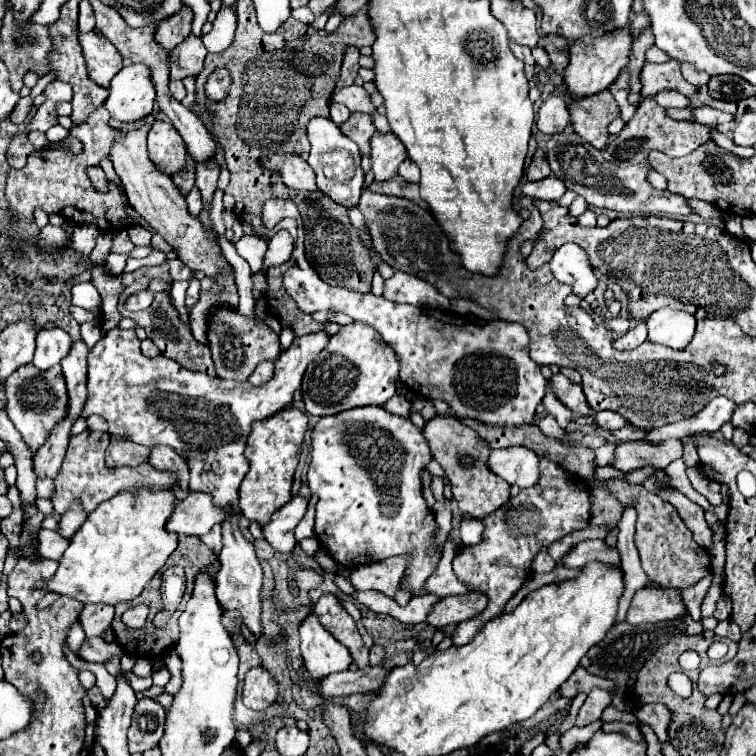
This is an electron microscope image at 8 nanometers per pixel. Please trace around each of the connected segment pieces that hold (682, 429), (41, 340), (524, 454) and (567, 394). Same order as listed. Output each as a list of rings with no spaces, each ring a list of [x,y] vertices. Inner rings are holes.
[[[726,396],[714,398],[714,402],[710,406],[706,406],[698,416],[692,416],[692,418],[686,418],[686,420],[680,420],[674,424],[666,424],[660,428],[652,428],[644,440],[650,444],[660,444],[668,438],[682,440],[688,434],[698,434],[698,432],[706,432],[706,430],[714,432],[726,420],[732,418],[734,408],[736,408],[736,404],[732,400],[728,400]]]
[[[60,326],[56,328],[40,328],[36,334],[36,352],[34,352],[34,366],[40,370],[48,370],[50,366],[58,364],[70,350],[70,334],[62,330]]]
[[[510,446],[492,450],[488,458],[488,466],[500,478],[510,484],[518,484],[520,488],[528,488],[538,480],[538,458],[526,446]]]
[[[552,374],[552,378],[548,380],[548,388],[550,388],[550,392],[554,392],[556,398],[558,398],[564,406],[568,406],[574,414],[578,414],[578,416],[592,414],[592,410],[588,410],[586,396],[584,396],[580,384],[570,382],[570,380],[568,380],[566,376],[562,376],[562,374]]]

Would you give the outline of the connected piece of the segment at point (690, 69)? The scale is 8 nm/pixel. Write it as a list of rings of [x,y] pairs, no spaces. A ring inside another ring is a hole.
[[[682,64],[682,76],[684,76],[690,84],[694,84],[694,86],[706,86],[708,80],[710,80],[708,74],[698,72],[698,70],[696,70],[694,66],[690,66],[690,64]]]

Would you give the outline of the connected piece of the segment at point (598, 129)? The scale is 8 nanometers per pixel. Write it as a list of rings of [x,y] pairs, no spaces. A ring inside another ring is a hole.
[[[604,90],[582,100],[570,100],[568,94],[564,94],[564,98],[568,102],[574,132],[594,148],[602,150],[608,140],[608,124],[620,116],[614,96]]]

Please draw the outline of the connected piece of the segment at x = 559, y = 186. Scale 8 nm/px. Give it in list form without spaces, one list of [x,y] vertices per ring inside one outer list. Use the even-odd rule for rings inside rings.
[[[550,174],[548,178],[538,180],[538,182],[524,182],[522,192],[524,192],[524,196],[530,196],[530,198],[554,202],[566,192],[566,186],[564,186],[562,180],[558,180],[556,176]]]

